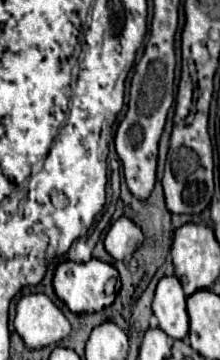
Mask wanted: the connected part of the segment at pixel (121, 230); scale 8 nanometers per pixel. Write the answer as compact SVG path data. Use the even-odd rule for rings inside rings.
M119 217L105 235L105 249L115 261L123 261L127 255L133 255L141 243L143 231L127 217Z

